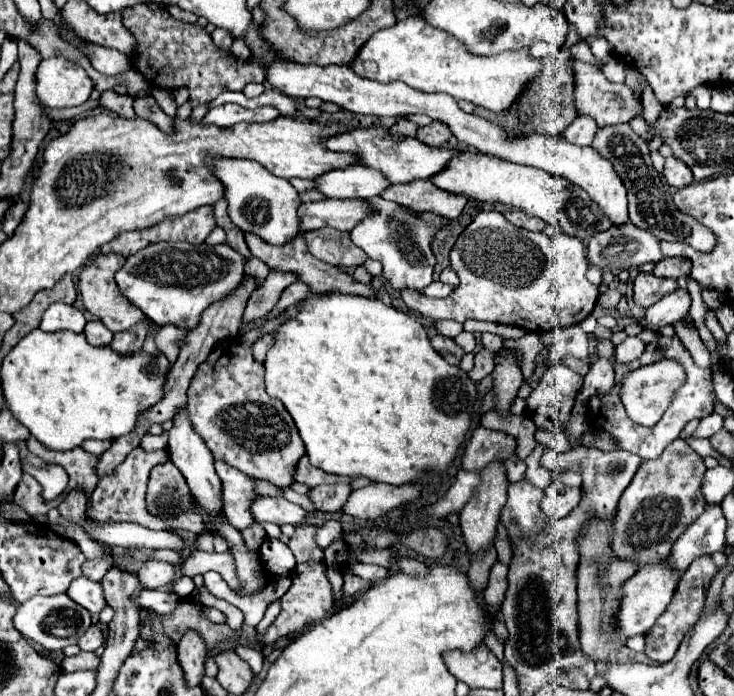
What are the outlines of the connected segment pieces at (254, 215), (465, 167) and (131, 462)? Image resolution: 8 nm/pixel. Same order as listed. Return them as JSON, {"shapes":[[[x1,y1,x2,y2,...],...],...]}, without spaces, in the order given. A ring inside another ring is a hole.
{"shapes":[[[214,158,212,174,224,186,224,198,228,200,228,216,244,232,254,232,268,244,284,244,294,238,298,230,296,210,300,206,298,192,288,180,282,180,270,174,262,164,254,160,236,160,236,158]],[[462,150,452,156,446,166,430,178,434,186,450,194,466,196,468,200,482,204,506,204,518,210,524,210,532,216,544,218,548,224,560,226,566,234,588,242,594,234,604,232,612,226,612,220,596,206,596,202,580,186,554,176,542,168,514,164,490,154]],[[136,446,128,458,122,462,122,466,118,466,118,470,114,472,114,478,100,478,96,490,90,494,90,500,86,504,86,514,94,520,100,522,136,522,142,526,148,526,152,530,188,530,194,534,202,534,210,530,210,514,206,510,202,510,196,504,196,498,192,498,194,502,194,510,190,512,180,512,168,518,160,518,148,512,146,508,146,488,148,488,148,474,156,464,168,462,170,454,168,450,154,450,154,452,146,452,142,446]]]}

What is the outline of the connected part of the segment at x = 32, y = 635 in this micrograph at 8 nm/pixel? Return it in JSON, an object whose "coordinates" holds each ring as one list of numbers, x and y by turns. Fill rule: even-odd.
{"coordinates":[[56,594,56,596,38,596,26,600,14,616,14,626,16,630,32,640,44,646,46,650,64,650,66,646,78,644,82,634,90,626,90,612,82,610,82,606,74,604,66,594]]}

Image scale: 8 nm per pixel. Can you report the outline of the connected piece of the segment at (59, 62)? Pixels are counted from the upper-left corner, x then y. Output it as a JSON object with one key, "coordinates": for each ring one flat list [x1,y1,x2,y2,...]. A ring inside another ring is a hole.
{"coordinates":[[62,56,44,58,36,70,36,96,46,108,80,106,92,92,86,70]]}

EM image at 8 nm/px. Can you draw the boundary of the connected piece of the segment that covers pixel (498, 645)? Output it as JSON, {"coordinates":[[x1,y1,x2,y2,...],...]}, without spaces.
{"coordinates":[[492,629,486,632,484,641,488,648,499,660,502,660,502,664,504,664,504,644,496,638]]}

